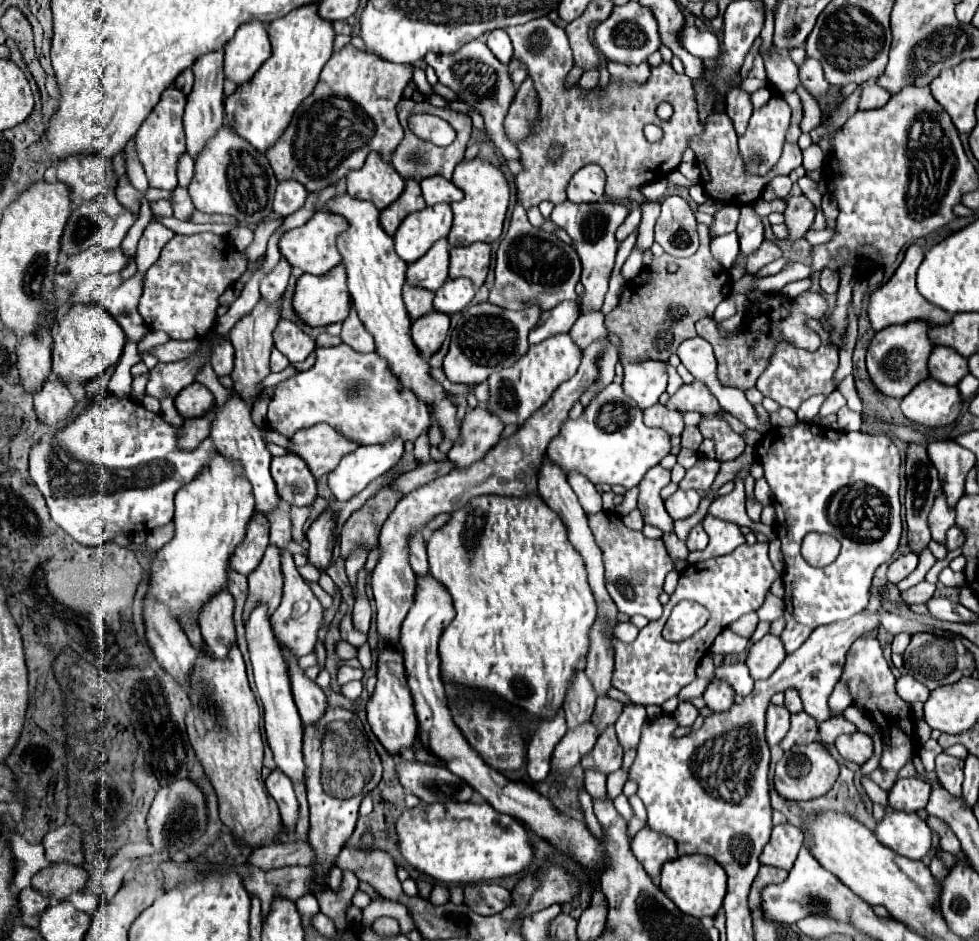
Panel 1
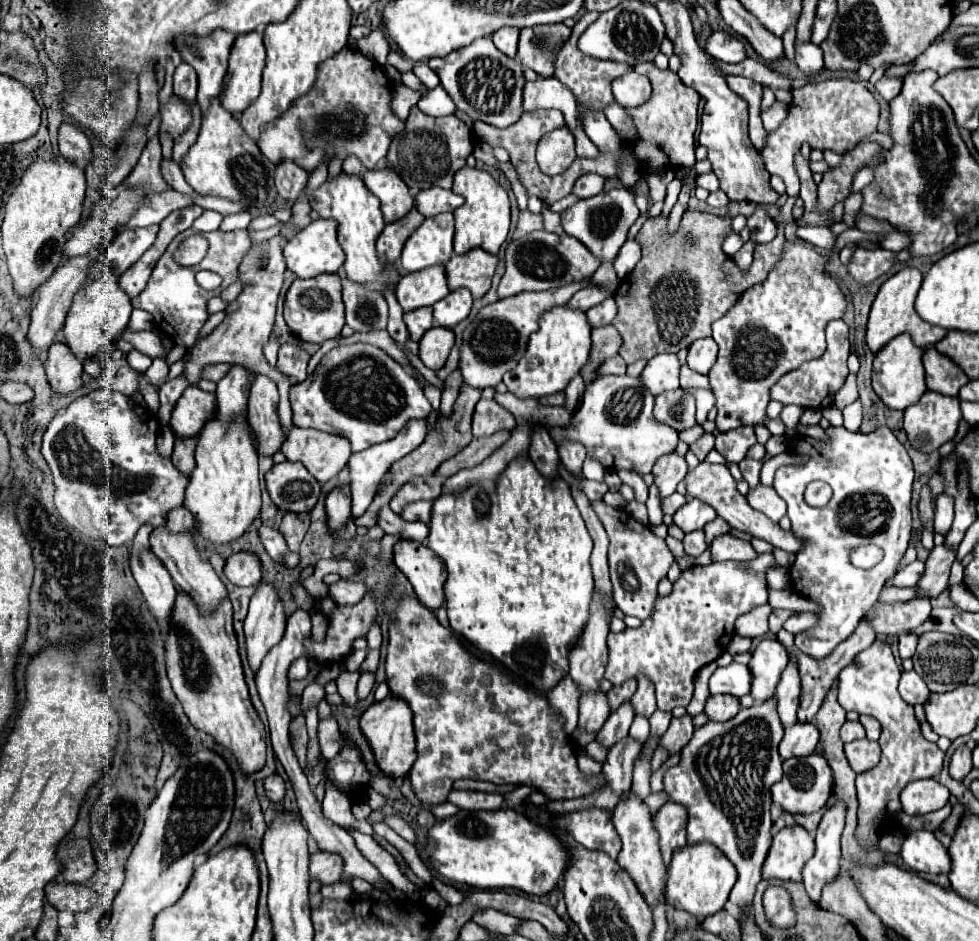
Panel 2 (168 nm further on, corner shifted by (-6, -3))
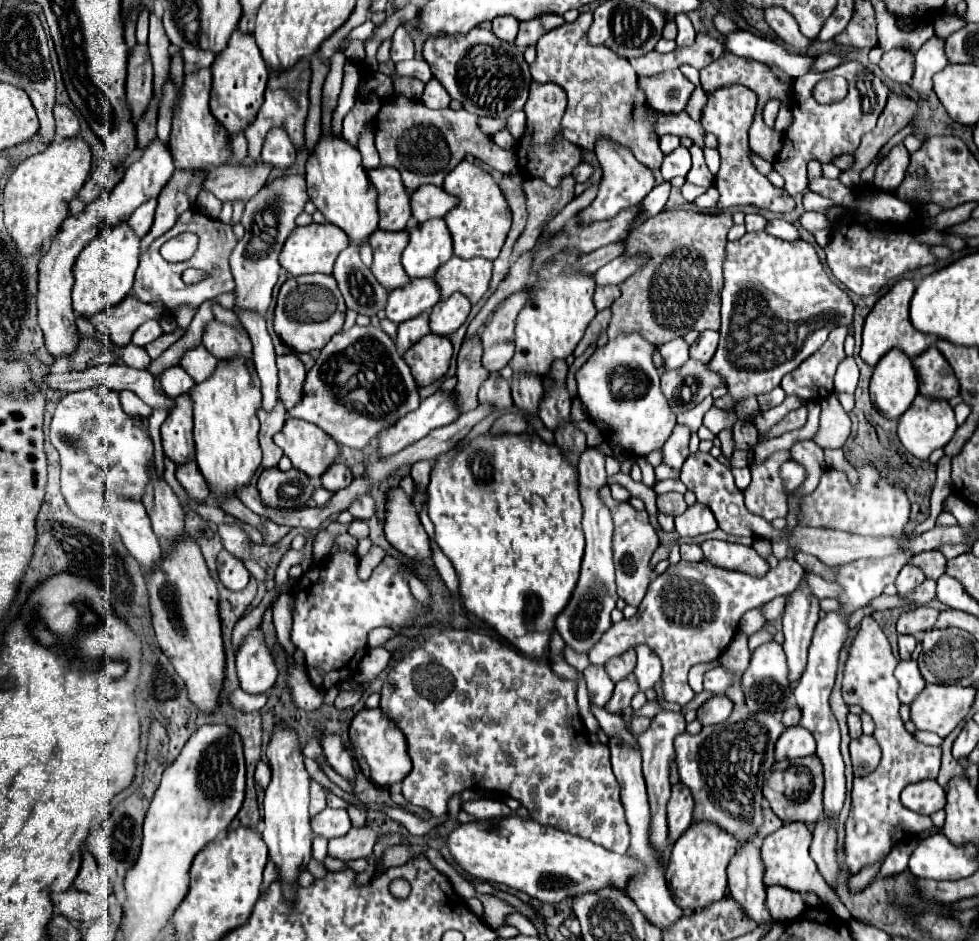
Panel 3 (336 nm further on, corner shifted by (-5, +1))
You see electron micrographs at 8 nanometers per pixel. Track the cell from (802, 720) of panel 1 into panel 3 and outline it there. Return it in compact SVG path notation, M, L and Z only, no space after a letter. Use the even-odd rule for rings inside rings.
M791 726L785 728L785 732L779 736L775 744L775 758L777 760L793 760L793 758L803 758L815 754L815 738L809 730L803 726Z

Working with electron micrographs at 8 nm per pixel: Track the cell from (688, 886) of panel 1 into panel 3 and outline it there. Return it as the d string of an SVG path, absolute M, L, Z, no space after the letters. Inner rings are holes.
M693 822L693 826L675 842L665 872L671 896L679 908L703 910L727 896L727 866L737 852L739 842L711 822Z

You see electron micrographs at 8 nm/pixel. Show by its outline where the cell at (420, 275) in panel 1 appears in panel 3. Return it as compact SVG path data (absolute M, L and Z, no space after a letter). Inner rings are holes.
M413 278L405 286L389 292L385 312L391 322L401 324L409 318L415 318L423 310L431 310L439 298L441 292L433 278Z

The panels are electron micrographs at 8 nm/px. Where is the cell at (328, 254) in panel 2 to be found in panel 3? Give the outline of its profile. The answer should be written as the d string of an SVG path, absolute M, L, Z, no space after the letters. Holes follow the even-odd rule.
M307 224L307 226L297 226L291 236L287 238L281 256L279 256L279 264L293 276L301 276L301 274L331 274L333 272L333 264L339 256L341 250L345 250L349 246L347 236L335 226L335 224Z

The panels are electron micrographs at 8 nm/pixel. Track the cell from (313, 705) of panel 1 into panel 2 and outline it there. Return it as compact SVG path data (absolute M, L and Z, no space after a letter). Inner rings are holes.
M334 716L318 724L318 738L320 738L320 748L322 748L324 758L334 758L344 746L344 738L338 730Z

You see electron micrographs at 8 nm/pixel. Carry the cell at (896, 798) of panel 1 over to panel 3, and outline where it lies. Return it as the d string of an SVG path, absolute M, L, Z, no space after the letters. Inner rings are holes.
M921 780L917 784L909 784L901 792L901 802L913 812L933 814L945 808L945 790L937 784L937 780Z

